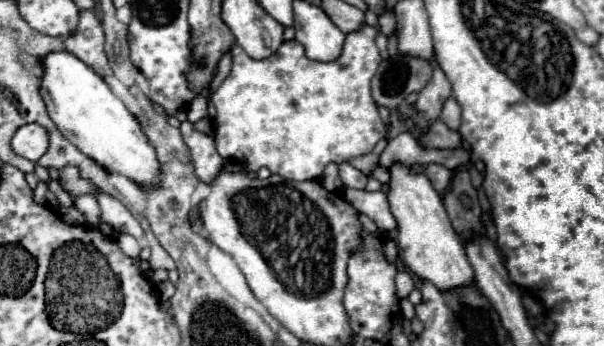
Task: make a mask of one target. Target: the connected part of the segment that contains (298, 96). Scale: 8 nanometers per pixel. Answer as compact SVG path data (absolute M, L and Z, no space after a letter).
M364 25L358 33L348 33L342 55L324 65L314 65L314 61L304 55L304 47L298 41L284 41L272 57L260 61L246 55L240 45L234 45L232 71L214 95L210 95L210 101L216 107L214 139L218 143L220 157L238 161L246 171L268 167L284 179L306 181L318 179L328 163L342 163L370 153L386 135L378 107L370 95L370 79L382 61L374 39L376 29L368 25Z

